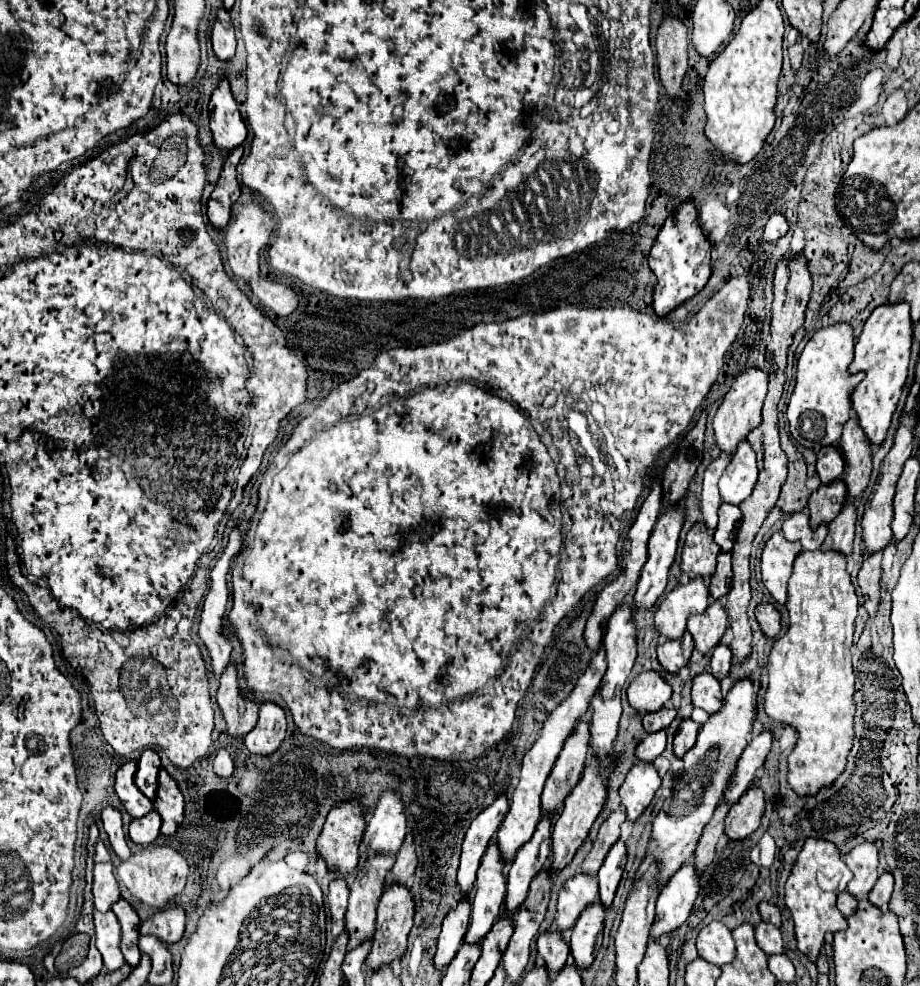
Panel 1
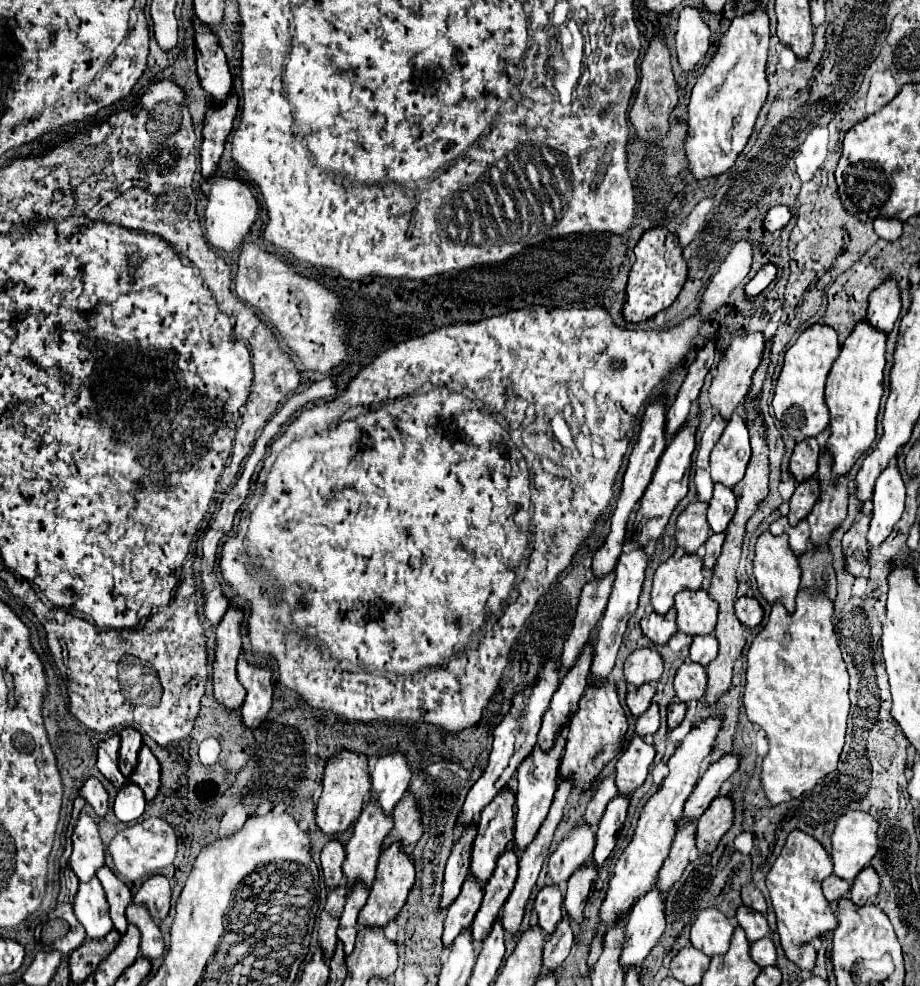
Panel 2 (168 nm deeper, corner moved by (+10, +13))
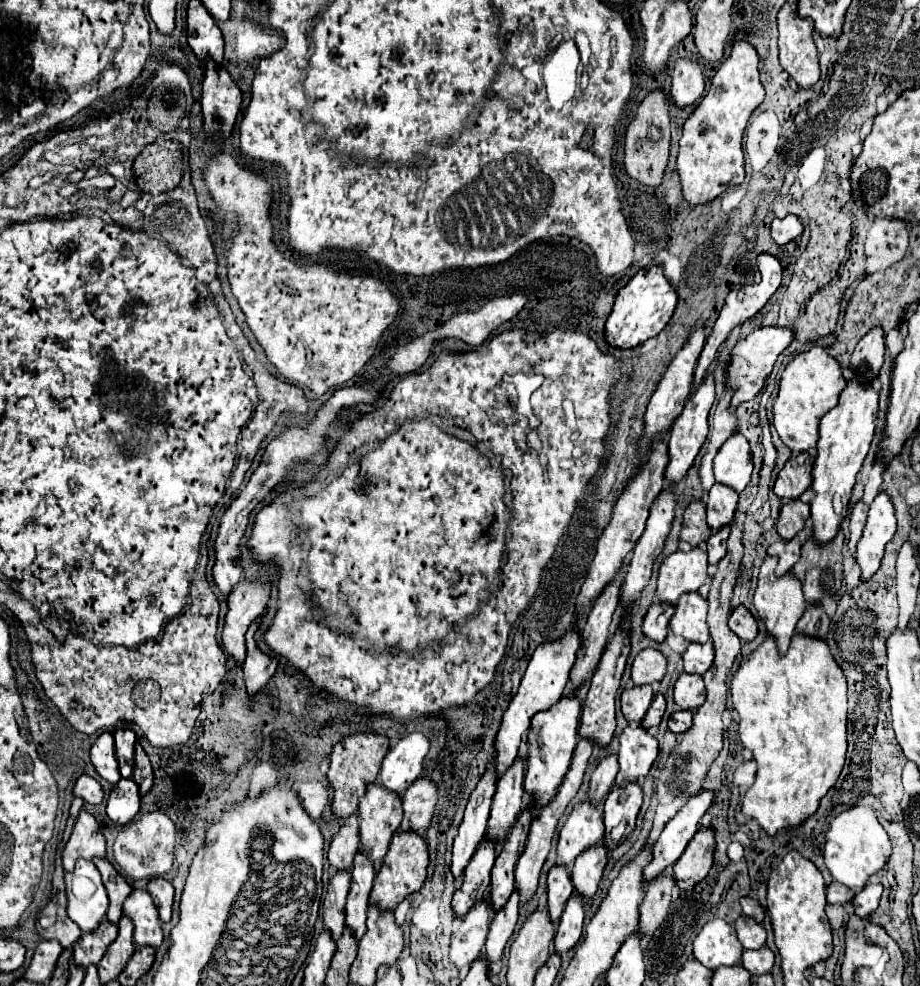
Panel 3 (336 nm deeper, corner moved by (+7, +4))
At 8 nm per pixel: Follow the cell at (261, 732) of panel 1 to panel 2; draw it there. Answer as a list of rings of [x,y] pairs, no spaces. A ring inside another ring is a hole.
[[[241,652],[239,660],[237,660],[237,674],[241,684],[247,690],[241,714],[243,714],[243,724],[249,728],[257,728],[269,708],[271,708],[271,668],[269,666],[255,666],[251,664],[245,654]]]

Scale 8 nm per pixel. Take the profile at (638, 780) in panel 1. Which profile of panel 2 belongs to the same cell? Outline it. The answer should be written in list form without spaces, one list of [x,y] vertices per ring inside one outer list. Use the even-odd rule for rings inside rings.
[[[635,734],[635,738],[629,742],[629,746],[623,750],[623,754],[617,758],[617,788],[619,794],[629,796],[635,788],[639,788],[647,774],[649,766],[655,758],[655,748],[647,744],[641,736]]]

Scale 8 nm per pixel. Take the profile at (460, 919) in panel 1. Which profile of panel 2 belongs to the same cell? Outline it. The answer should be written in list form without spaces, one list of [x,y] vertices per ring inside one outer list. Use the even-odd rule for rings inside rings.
[[[473,820],[471,826],[463,830],[459,840],[453,846],[453,852],[447,860],[445,868],[445,880],[443,880],[443,896],[441,896],[441,908],[449,908],[449,904],[459,896],[459,888],[463,886],[463,880],[469,874],[469,864],[471,864],[471,844],[475,840],[475,828],[477,822]]]

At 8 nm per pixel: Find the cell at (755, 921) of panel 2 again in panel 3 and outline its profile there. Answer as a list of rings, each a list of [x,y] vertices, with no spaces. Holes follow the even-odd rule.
[[[740,915],[736,919],[734,927],[736,927],[738,939],[744,945],[744,949],[758,949],[758,947],[762,947],[766,943],[766,929],[760,923],[750,921],[750,917]]]

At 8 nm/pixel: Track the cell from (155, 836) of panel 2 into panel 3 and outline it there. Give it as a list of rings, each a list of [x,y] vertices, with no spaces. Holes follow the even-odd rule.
[[[160,811],[144,813],[140,817],[136,817],[130,825],[122,827],[122,831],[118,833],[116,843],[114,843],[114,859],[126,871],[126,875],[132,879],[164,877],[172,869],[174,841],[176,841],[176,829],[168,815],[164,815]]]

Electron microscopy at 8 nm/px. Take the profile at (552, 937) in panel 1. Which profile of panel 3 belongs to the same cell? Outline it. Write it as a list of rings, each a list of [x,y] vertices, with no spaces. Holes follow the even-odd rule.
[[[554,865],[548,873],[548,913],[554,925],[560,921],[560,915],[572,893],[574,887],[570,881],[570,871],[562,869],[562,865]]]

